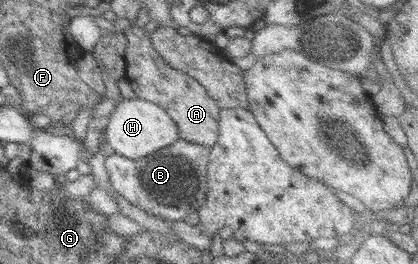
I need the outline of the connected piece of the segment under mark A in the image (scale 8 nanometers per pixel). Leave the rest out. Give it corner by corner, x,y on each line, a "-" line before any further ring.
131,25
123,31
126,37
126,52
122,76
127,79
136,98
148,101
164,109
175,121
179,131
179,139
212,147
218,139
219,108
216,102
194,77
186,75
168,65
154,50
152,40
146,35
144,27

